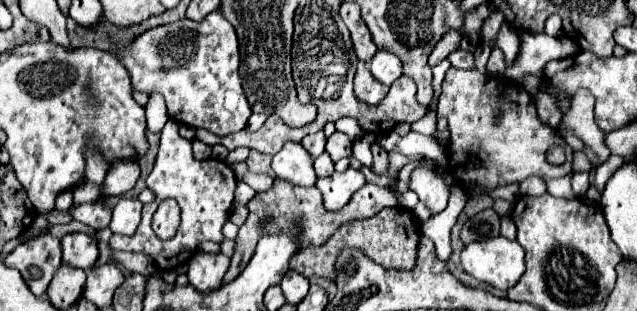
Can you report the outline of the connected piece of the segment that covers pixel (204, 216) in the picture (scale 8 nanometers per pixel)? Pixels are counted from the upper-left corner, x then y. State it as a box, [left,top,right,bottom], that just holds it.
[111,120,235,270]

